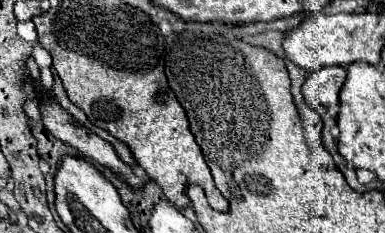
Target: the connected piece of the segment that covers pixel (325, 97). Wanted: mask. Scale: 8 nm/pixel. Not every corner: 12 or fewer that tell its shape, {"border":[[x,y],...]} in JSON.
{"border":[[346,70],[310,72],[302,96],[310,108],[336,106]]}

